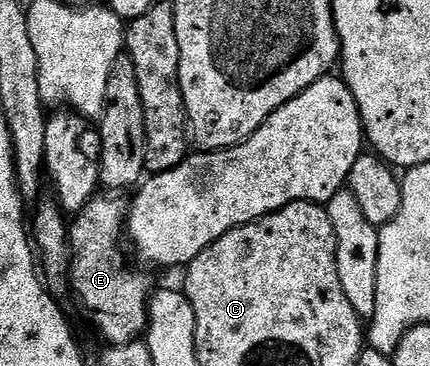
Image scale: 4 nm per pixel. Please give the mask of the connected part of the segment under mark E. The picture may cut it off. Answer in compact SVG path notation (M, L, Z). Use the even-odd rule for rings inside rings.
M95 195L87 205L80 210L76 216L73 218L72 224L68 229L68 236L70 238L70 288L72 290L73 296L78 296L78 301L83 305L84 308L90 312L90 317L94 320L94 325L99 329L100 332L103 333L104 336L110 340L109 344L111 346L116 345L127 345L128 343L132 343L133 341L139 340L146 332L146 322L150 316L150 299L152 296L152 288L150 289L150 277L146 273L141 273L138 269L129 269L126 266L126 261L122 258L122 249L118 246L118 240L123 240L124 237L124 222L128 217L128 205L124 200L121 201L121 196L118 195L106 195L110 197L102 197L102 195Z

